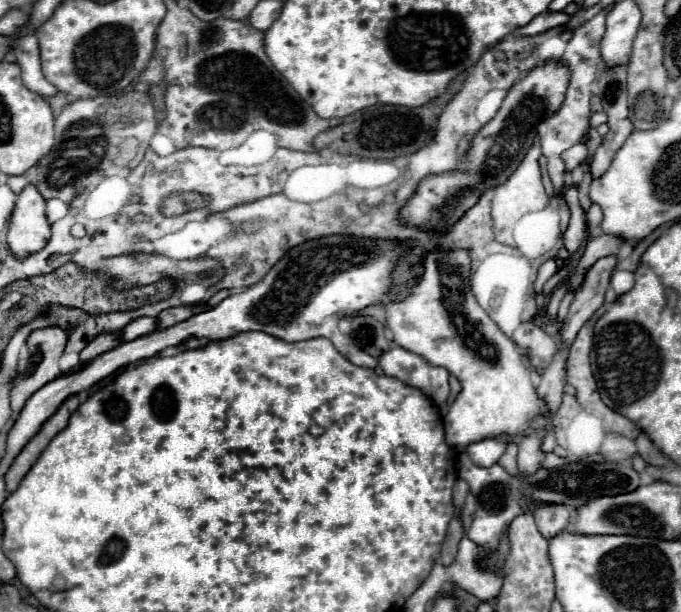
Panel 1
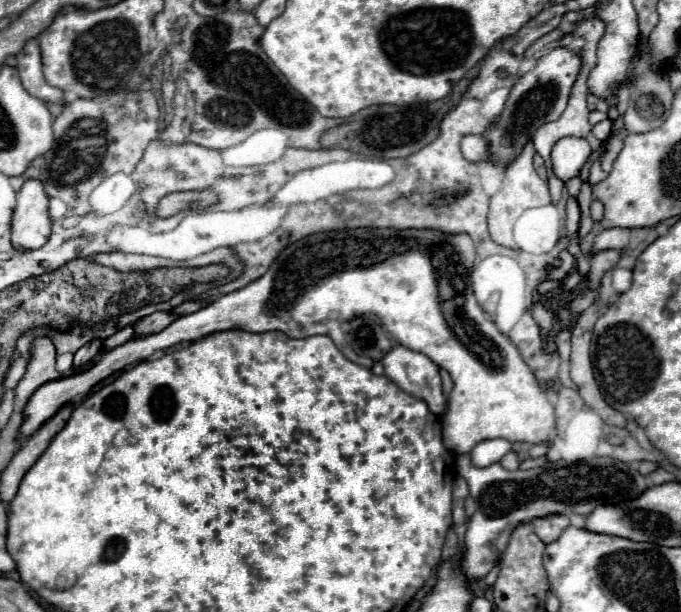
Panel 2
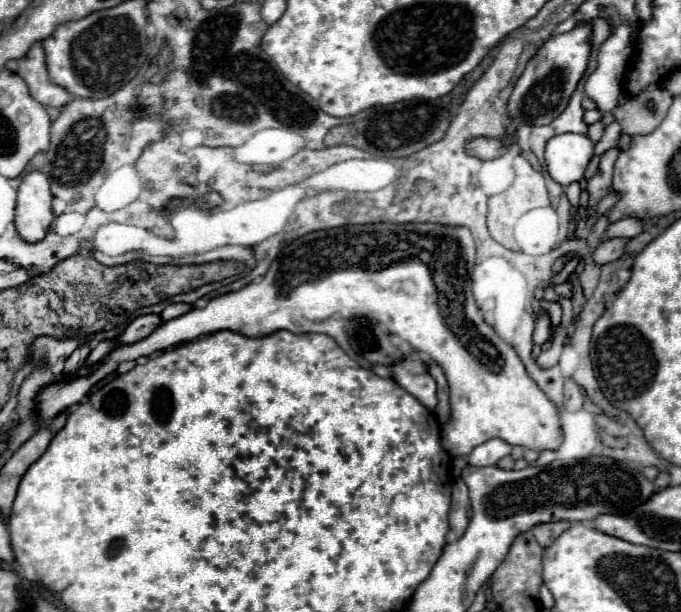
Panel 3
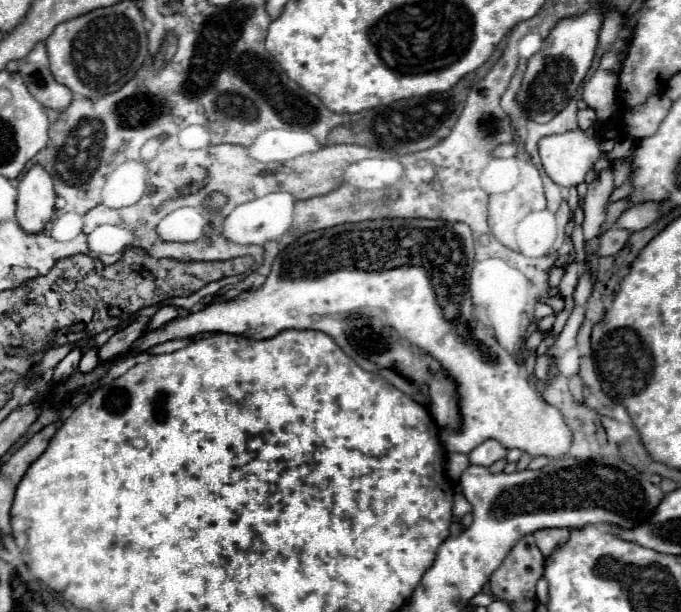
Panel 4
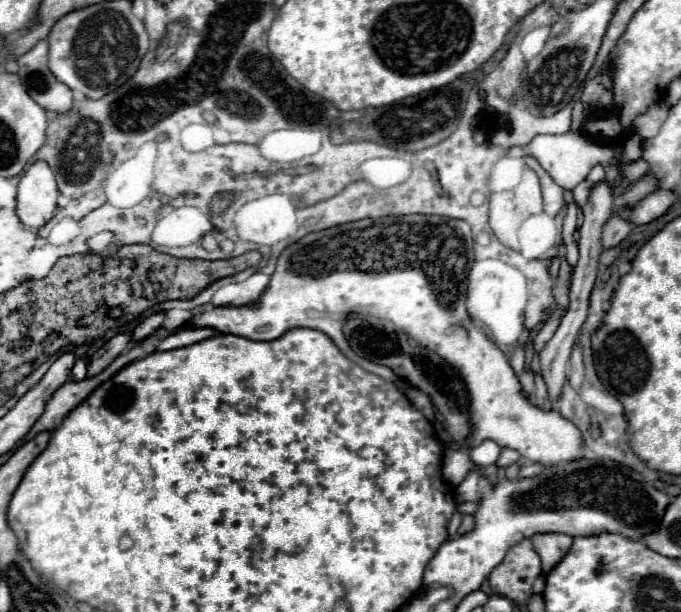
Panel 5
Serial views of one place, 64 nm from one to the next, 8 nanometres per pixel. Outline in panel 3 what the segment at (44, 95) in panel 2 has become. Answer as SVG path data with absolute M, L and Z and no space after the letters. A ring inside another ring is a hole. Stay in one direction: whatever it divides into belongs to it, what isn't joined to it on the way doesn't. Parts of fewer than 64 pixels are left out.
M34 42L26 56L18 60L18 76L26 82L30 96L40 104L62 108L70 102L70 94L48 80L44 68L44 50L40 48L40 42Z

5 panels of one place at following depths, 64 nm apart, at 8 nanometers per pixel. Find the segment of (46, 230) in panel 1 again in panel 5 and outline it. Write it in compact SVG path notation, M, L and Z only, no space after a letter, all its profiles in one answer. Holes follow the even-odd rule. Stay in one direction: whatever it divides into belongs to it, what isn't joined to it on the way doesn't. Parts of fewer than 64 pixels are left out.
M34 162L20 178L16 216L26 228L40 230L58 210L56 178L46 162Z

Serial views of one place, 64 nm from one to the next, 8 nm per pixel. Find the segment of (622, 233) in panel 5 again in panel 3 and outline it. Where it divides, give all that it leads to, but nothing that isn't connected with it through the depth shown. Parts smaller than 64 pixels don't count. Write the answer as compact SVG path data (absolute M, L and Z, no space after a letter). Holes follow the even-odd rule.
M616 238L616 240L608 240L608 242L602 242L602 244L596 248L594 256L592 256L594 264L604 266L604 264L616 262L616 260L622 256L622 252L624 252L624 244L626 244L626 240L620 240L620 238Z

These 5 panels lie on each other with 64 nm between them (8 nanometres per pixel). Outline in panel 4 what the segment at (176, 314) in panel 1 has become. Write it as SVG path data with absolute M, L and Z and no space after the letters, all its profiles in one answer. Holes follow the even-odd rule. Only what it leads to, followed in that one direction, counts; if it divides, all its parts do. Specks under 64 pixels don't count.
M134 320L130 326L126 326L124 330L116 332L116 334L100 348L100 360L102 360L102 362L108 362L108 360L114 360L114 358L126 354L126 352L134 346L134 342L146 332L146 328L148 328L148 322L144 322L144 320Z

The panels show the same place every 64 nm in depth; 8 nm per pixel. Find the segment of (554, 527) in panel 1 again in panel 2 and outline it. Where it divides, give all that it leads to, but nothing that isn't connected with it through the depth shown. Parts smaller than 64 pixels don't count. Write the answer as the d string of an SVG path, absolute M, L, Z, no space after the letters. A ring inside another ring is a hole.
M550 514L550 516L544 516L544 518L532 520L534 532L540 536L540 540L544 540L544 544L550 544L552 540L556 540L568 524L570 522L568 522L566 514Z

